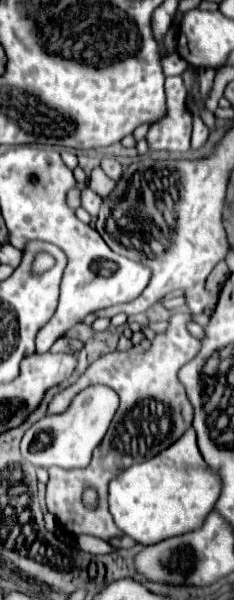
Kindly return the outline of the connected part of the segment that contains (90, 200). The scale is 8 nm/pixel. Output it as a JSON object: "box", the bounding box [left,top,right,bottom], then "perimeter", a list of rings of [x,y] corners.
{"box":[82,189,100,219],"perimeter":[[[84,189],[82,191],[82,207],[96,219],[96,215],[98,215],[98,207],[100,207],[100,195],[96,195],[92,189]]]}

